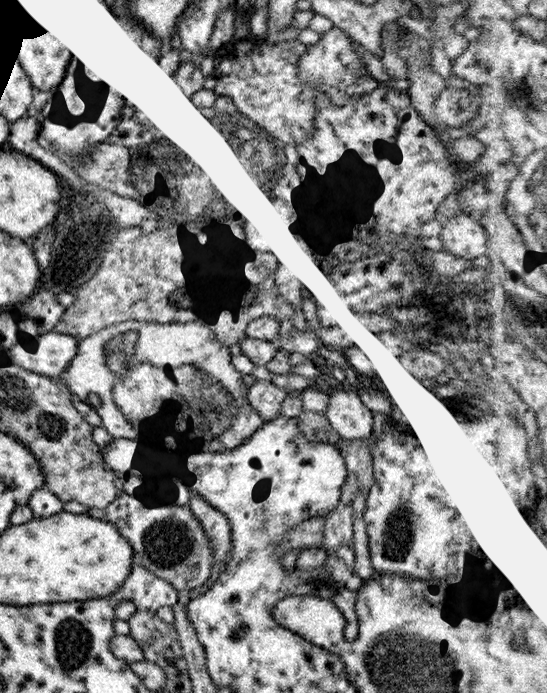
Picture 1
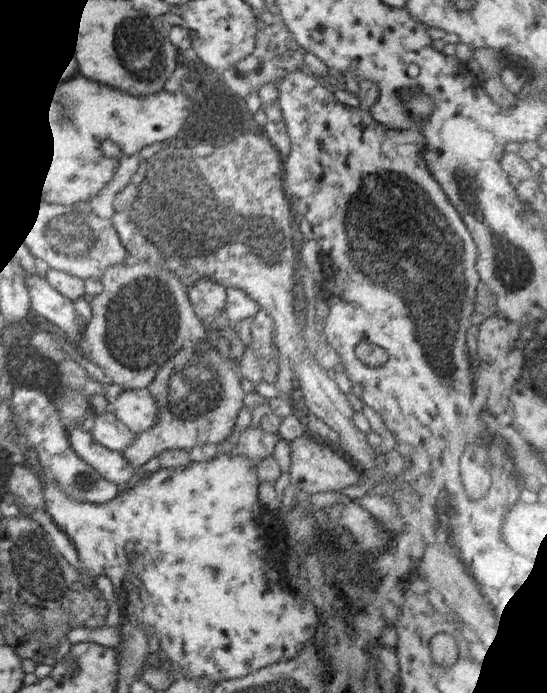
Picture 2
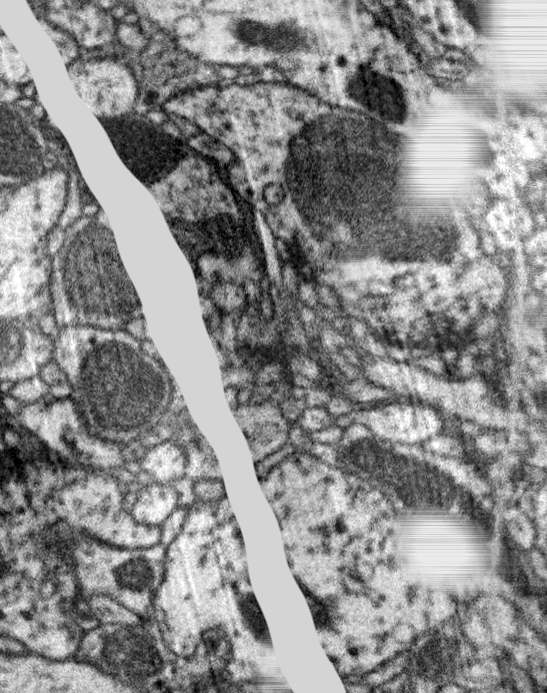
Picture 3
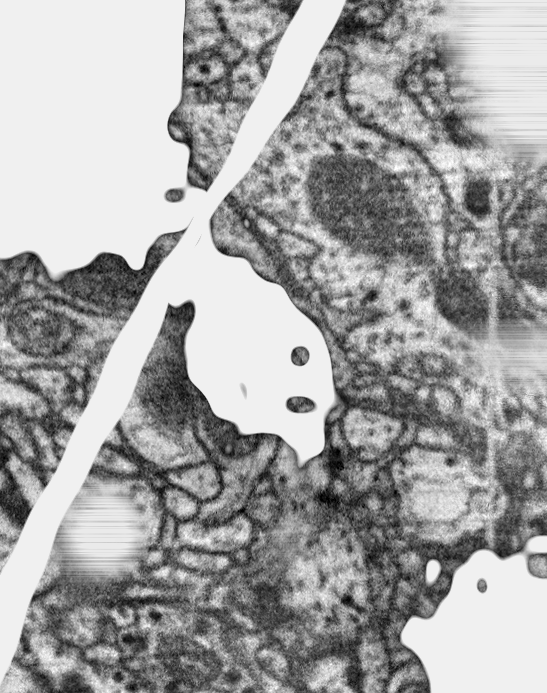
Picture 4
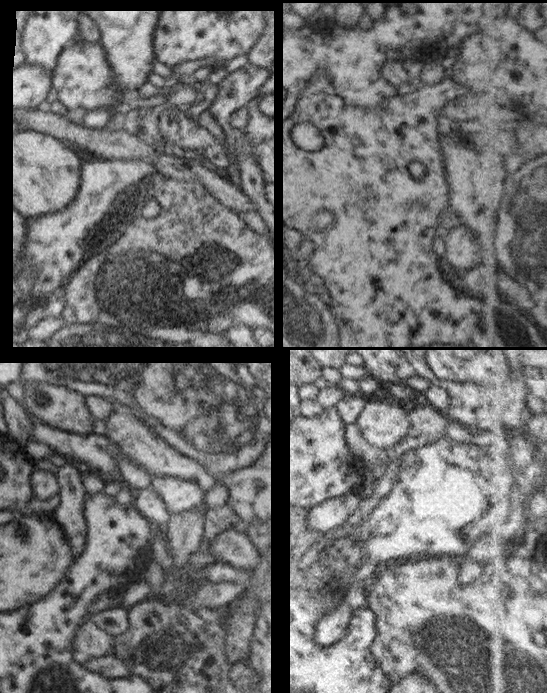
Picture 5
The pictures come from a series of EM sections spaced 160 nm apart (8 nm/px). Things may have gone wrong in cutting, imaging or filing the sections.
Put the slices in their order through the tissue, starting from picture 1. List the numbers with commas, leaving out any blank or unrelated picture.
1, 5, 4, 2, 3

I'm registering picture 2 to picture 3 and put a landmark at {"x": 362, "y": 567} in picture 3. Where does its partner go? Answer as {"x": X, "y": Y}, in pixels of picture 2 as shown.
{"x": 233, "y": 584}

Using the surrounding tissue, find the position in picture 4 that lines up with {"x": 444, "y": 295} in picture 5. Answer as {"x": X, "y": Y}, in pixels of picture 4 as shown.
{"x": 446, "y": 297}

